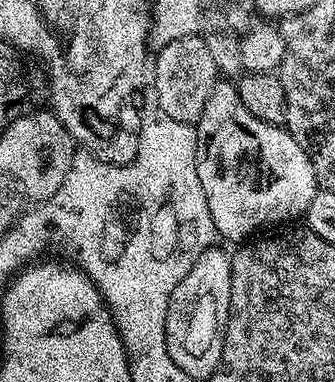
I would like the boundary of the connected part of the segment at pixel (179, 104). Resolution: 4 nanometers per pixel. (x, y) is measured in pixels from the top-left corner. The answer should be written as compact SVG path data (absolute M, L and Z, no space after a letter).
M200 35L179 38L159 49L156 56L157 80L161 83L161 109L175 118L175 122L196 125L219 79L217 63L215 58L211 58L211 50L207 50L207 42Z

